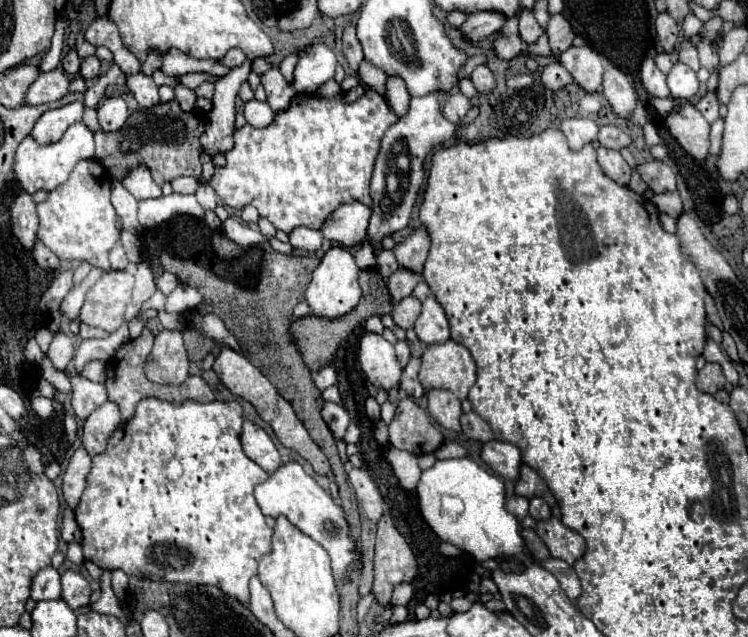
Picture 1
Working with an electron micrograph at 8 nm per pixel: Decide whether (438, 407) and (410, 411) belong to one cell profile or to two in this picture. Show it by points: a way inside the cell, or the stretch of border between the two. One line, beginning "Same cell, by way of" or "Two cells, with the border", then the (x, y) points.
Two cells, with the border (424, 406), (428, 414), (430, 414), (430, 418), (432, 418), (432, 420), (444, 431)

